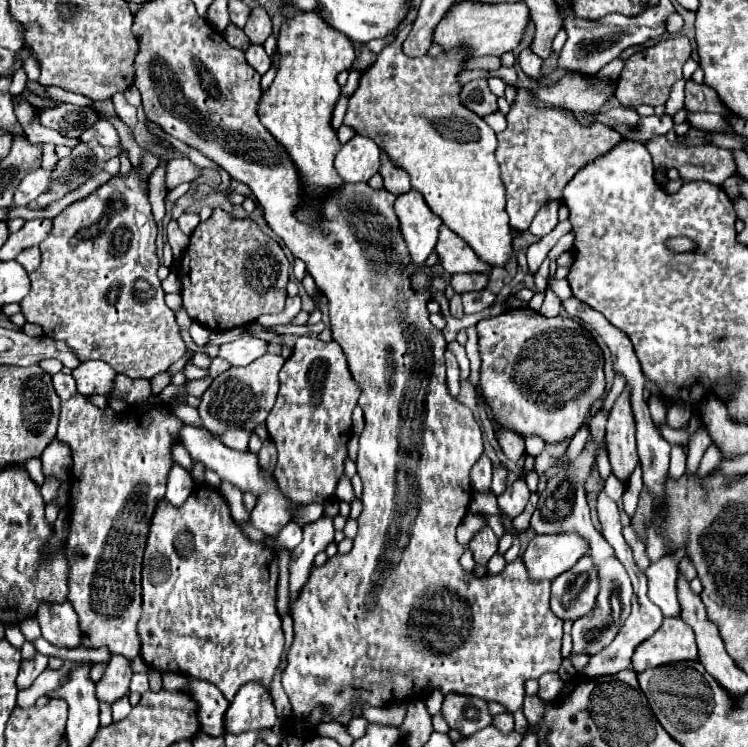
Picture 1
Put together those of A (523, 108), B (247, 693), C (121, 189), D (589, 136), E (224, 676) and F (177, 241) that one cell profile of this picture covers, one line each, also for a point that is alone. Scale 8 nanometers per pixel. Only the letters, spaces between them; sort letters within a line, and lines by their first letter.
A D
B
C
E
F

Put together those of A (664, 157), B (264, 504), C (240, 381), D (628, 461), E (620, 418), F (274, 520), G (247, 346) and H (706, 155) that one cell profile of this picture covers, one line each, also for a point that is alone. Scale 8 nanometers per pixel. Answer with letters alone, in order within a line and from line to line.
A H
B F
C
D E
G

